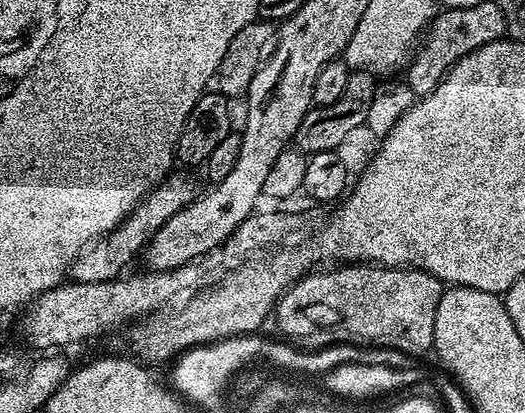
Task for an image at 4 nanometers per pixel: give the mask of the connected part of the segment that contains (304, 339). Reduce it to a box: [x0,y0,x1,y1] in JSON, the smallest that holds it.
[276,262,444,357]

